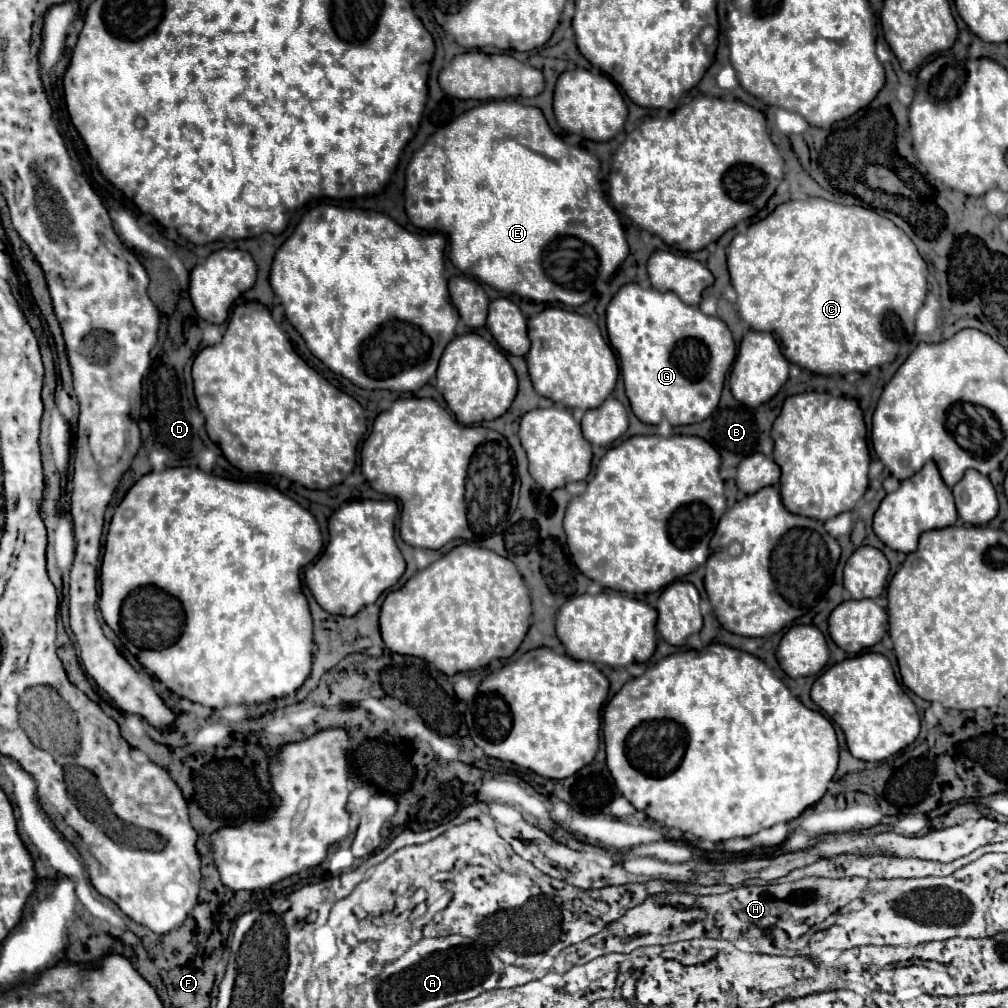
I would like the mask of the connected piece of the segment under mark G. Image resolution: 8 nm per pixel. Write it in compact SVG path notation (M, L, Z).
M624 284L616 294L614 298L610 300L608 308L606 308L606 326L608 334L608 342L612 346L612 350L616 352L618 360L620 360L620 370L622 370L622 378L624 378L624 388L626 388L626 396L630 400L630 406L632 406L632 412L638 416L638 420L642 420L644 424L660 424L660 420L668 420L672 426L684 426L684 424L696 424L696 422L702 422L706 420L718 406L718 400L720 400L720 392L722 392L726 376L732 368L732 362L734 362L734 356L736 356L736 344L734 344L734 338L732 338L732 332L728 330L728 326L720 320L720 318L714 318L714 316L706 316L704 312L700 312L700 308L696 306L688 306L684 304L674 292L658 292L654 288L640 288L638 284Z

